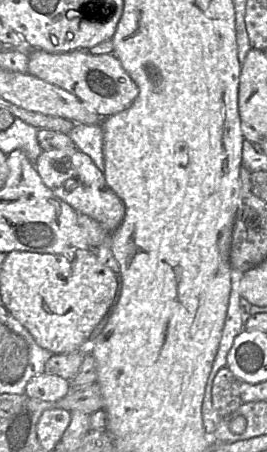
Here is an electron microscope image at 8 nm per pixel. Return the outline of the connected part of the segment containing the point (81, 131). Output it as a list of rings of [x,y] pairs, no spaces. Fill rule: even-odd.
[[[74,124],[68,135],[74,147],[87,154],[104,174],[103,132],[101,124]]]

